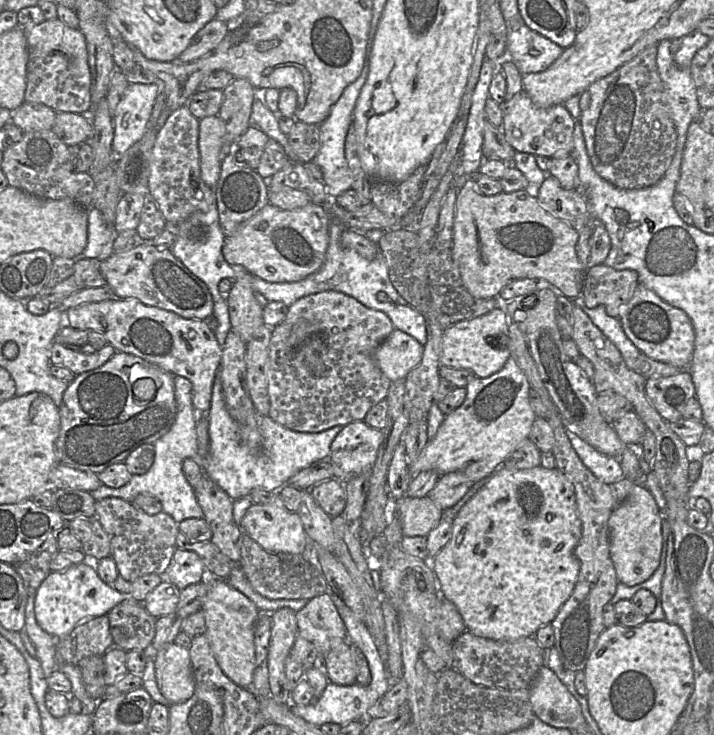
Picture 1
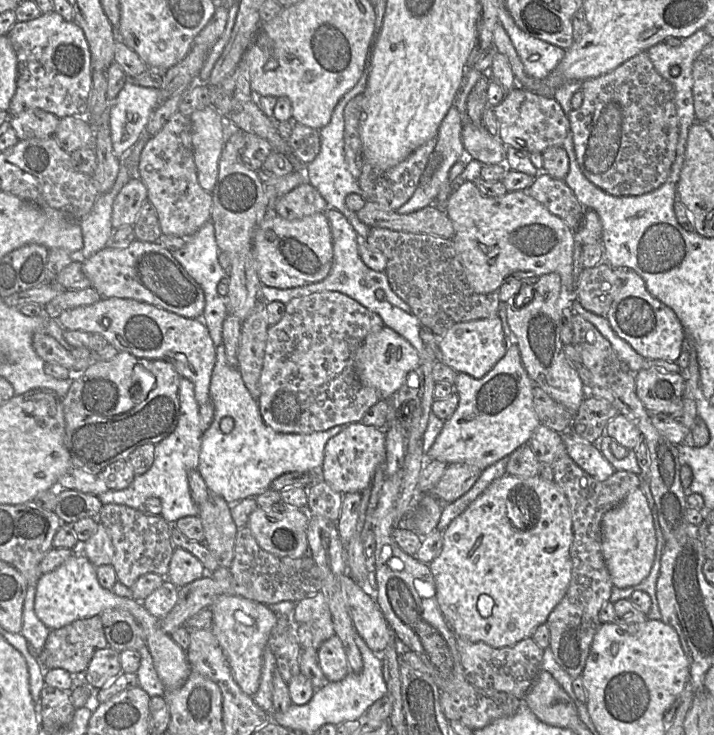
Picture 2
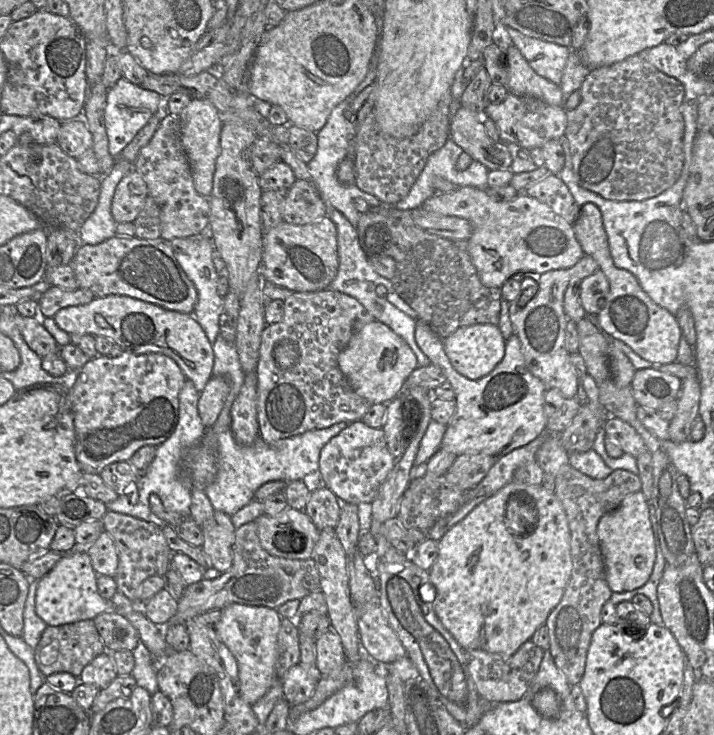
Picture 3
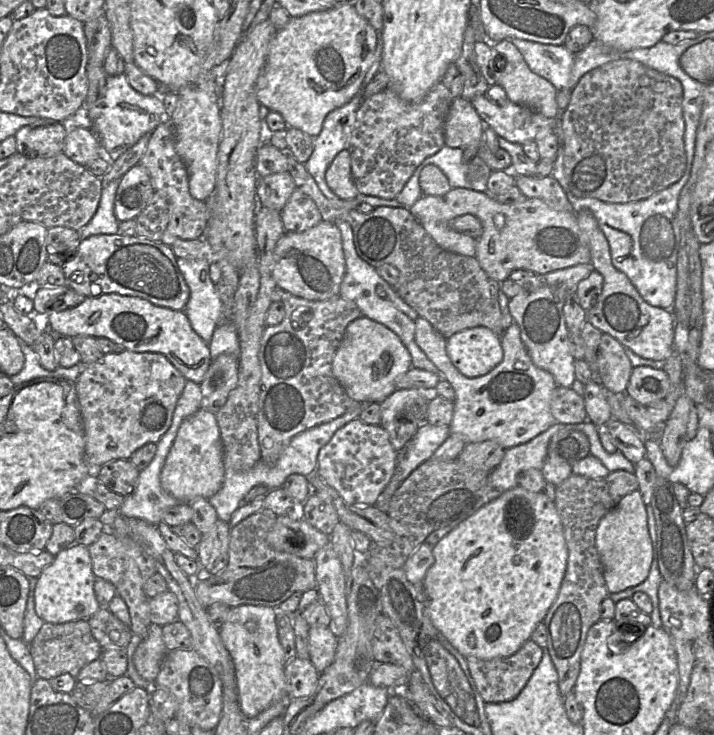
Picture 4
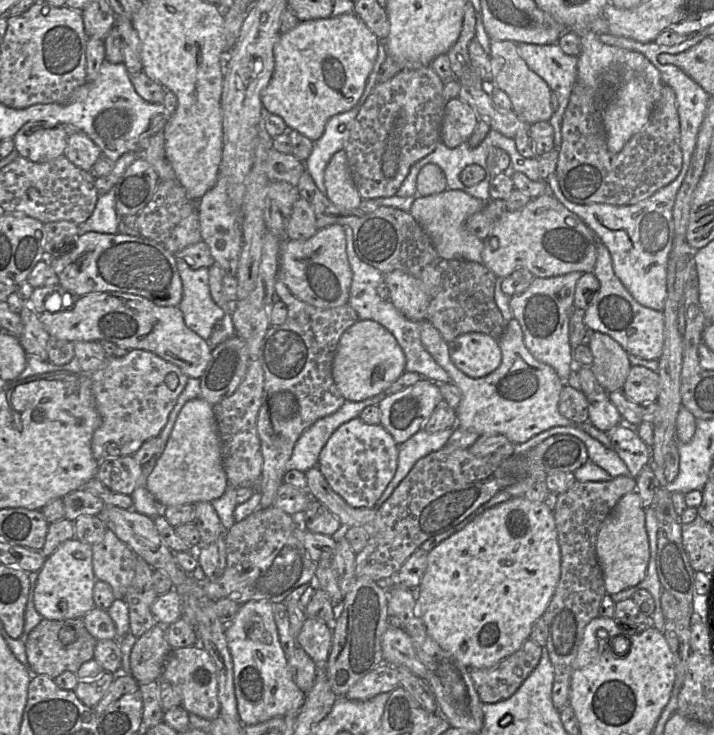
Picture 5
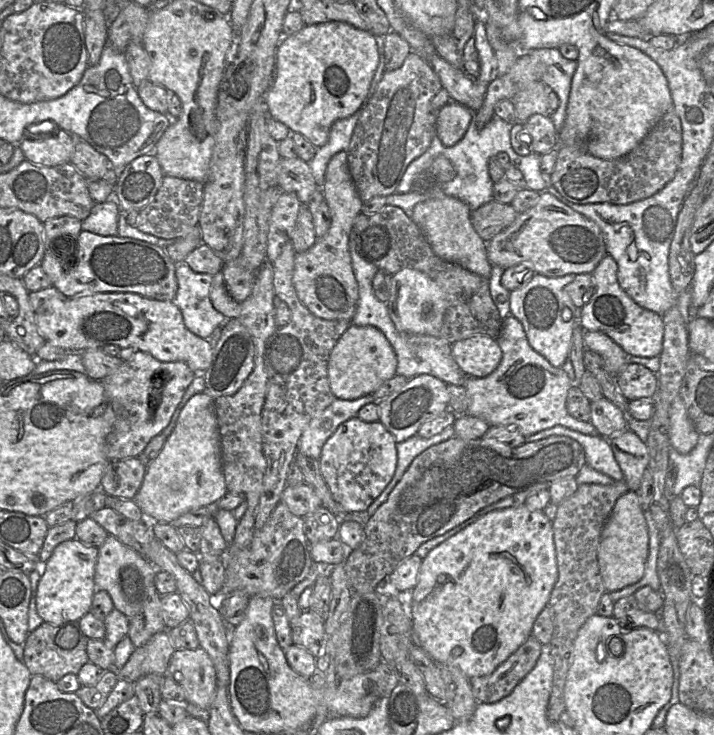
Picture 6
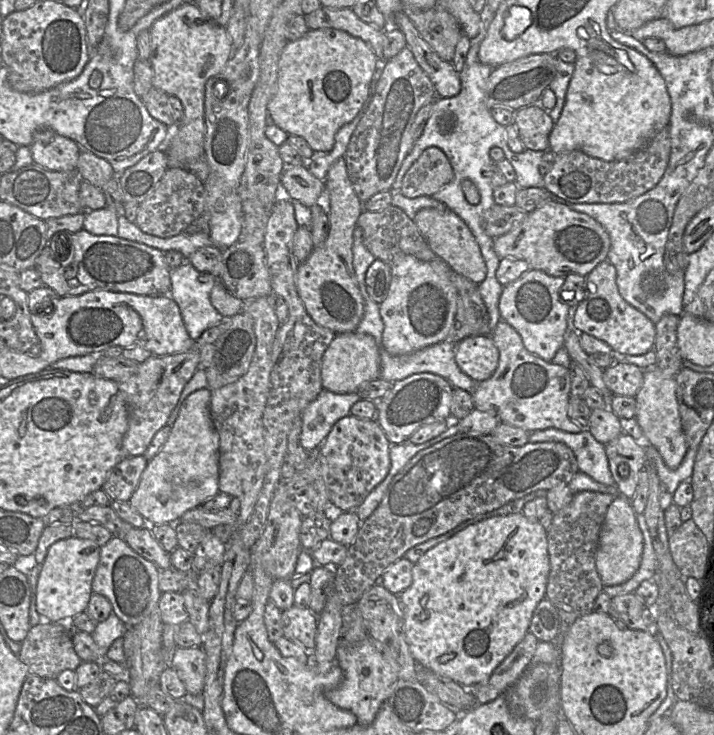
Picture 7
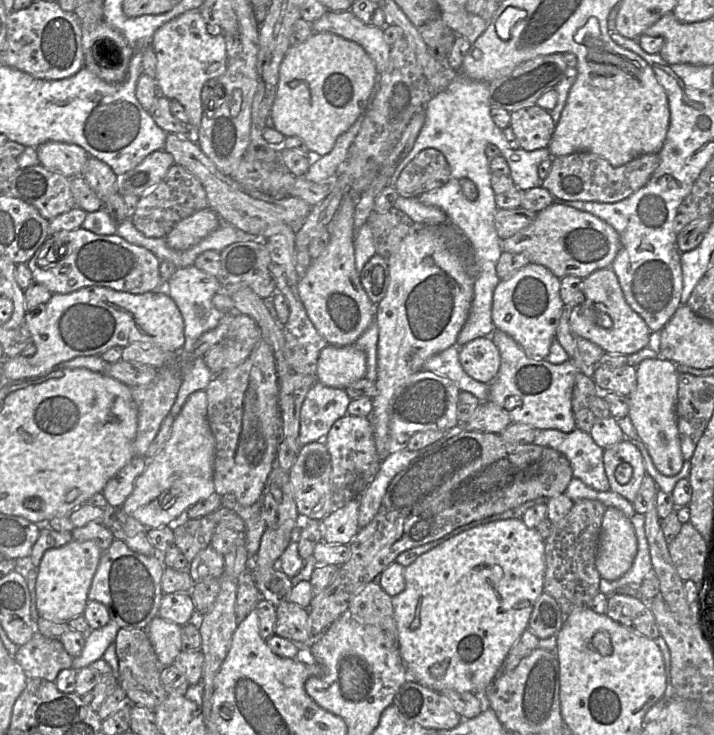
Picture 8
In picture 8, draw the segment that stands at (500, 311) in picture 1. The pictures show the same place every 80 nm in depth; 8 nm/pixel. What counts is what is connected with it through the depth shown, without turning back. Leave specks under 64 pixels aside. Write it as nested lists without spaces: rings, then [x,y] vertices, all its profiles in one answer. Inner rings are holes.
[[[491,337],[476,338],[460,348],[459,361],[474,380],[491,383],[498,375],[501,356]]]

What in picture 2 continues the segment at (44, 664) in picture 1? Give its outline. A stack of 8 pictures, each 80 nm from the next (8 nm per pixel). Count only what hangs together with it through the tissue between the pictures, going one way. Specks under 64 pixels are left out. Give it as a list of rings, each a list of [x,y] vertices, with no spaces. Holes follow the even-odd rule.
[[[28,585],[23,606],[23,623],[21,634],[37,652],[43,650],[50,629],[45,626],[34,612],[36,585]]]

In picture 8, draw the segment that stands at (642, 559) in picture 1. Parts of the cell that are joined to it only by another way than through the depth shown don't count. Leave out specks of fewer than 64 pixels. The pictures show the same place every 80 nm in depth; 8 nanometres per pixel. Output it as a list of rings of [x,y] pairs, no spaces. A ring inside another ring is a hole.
[[[607,507],[603,516],[596,567],[603,579],[618,580],[632,567],[638,541],[631,519],[620,509]]]

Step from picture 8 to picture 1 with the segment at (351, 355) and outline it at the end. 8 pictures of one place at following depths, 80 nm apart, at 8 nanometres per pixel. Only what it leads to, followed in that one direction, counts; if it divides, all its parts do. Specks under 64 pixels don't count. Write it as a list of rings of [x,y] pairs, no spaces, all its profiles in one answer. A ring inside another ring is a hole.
[[[395,329],[378,347],[375,359],[383,374],[394,382],[404,380],[420,364],[423,351],[424,346],[416,339]]]

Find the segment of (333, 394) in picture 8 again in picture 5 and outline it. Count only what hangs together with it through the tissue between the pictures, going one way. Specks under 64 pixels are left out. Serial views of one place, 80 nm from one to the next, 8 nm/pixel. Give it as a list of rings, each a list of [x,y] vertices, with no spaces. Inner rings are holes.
[[[374,396],[359,402],[346,401],[333,414],[317,420],[295,443],[292,455],[285,465],[285,472],[288,470],[306,472],[312,467],[318,467],[320,452],[333,432],[351,419],[359,418],[367,406],[378,405],[382,398],[383,396]]]

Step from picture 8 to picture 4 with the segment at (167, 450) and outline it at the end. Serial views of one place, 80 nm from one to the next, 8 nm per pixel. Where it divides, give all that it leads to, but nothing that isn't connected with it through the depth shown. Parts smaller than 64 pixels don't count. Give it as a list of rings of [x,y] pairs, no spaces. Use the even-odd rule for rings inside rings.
[[[201,408],[181,423],[160,473],[161,487],[180,503],[189,503],[197,497],[209,499],[216,494],[222,487],[224,475],[223,447],[216,415]]]

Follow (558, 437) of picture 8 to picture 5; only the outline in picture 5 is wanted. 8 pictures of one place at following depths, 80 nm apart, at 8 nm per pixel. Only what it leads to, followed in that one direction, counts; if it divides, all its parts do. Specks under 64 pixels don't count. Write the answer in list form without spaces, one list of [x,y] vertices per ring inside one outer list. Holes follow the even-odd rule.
[[[579,426],[552,427],[533,436],[526,442],[515,444],[514,453],[526,452],[556,434],[570,434],[583,441],[587,448],[589,460],[607,471],[612,477],[630,476],[628,467],[613,448],[606,447]]]

